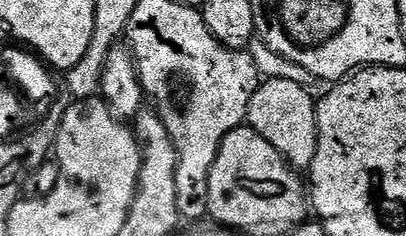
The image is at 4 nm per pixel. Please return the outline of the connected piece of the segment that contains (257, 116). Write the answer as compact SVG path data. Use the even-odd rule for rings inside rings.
M290 79L265 80L260 90L250 99L248 108L247 124L255 133L262 135L266 143L270 143L284 156L284 160L297 171L304 171L309 168L316 154L316 101L312 94L307 93L298 83L290 83Z

